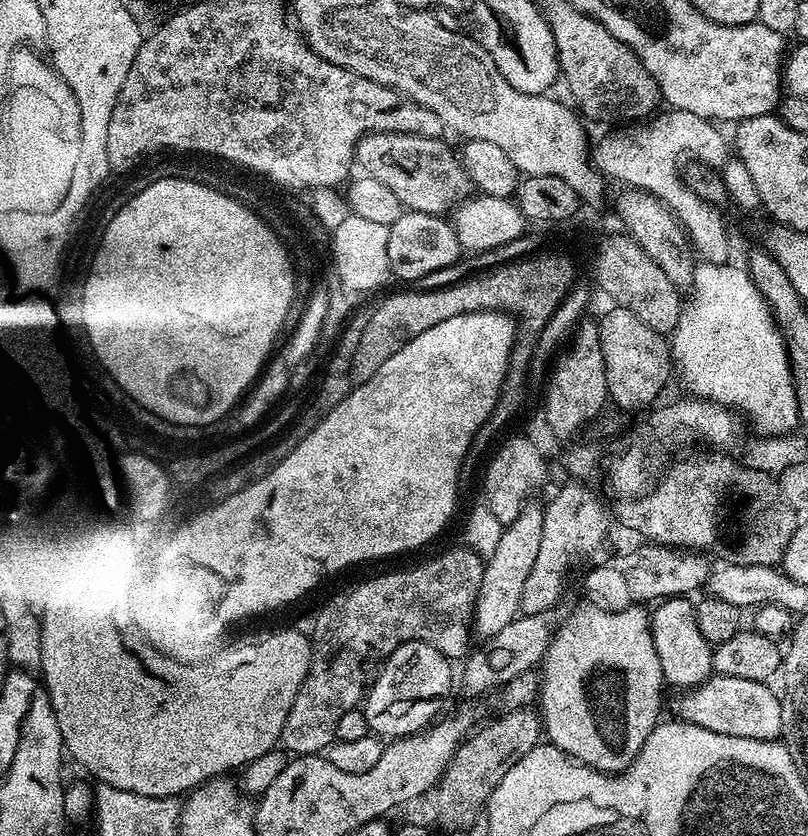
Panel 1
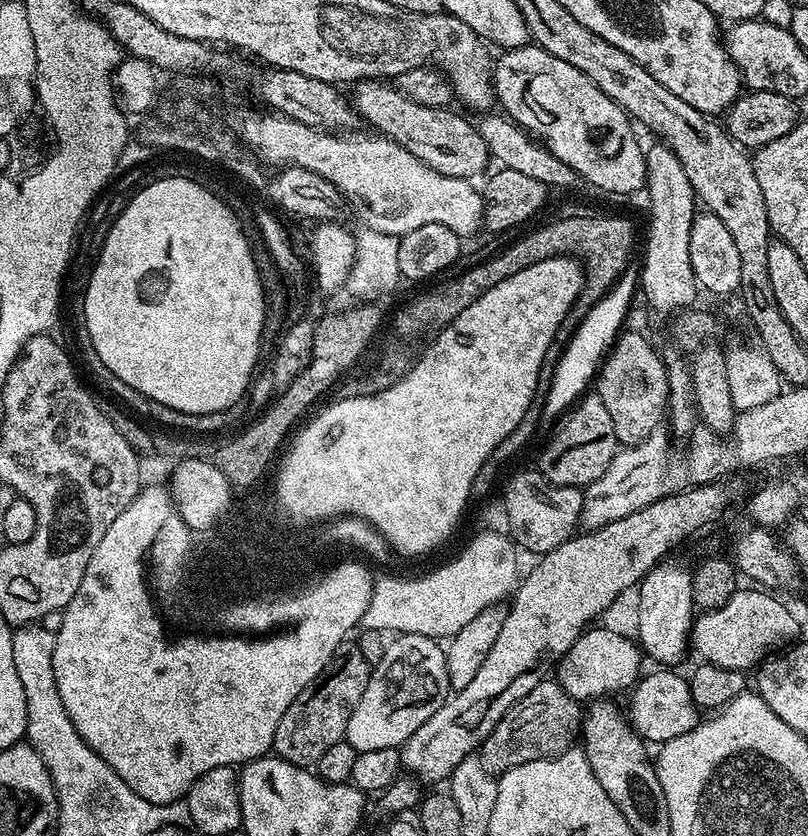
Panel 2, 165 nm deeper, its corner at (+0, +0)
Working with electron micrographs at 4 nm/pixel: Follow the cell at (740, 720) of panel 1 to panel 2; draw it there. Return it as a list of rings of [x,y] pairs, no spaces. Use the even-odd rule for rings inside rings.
[[[660,666],[655,670],[657,672],[652,672],[649,676],[648,673],[641,675],[636,681],[630,692],[632,697],[628,700],[626,716],[632,731],[637,732],[641,740],[659,746],[694,730],[701,723],[702,716],[692,700],[692,691],[685,677],[680,677],[676,670],[668,666]]]

